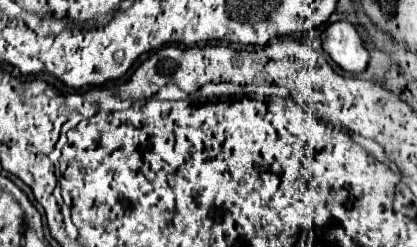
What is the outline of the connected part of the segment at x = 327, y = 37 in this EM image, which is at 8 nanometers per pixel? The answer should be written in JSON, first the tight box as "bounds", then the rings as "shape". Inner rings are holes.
{"bounds":[321,20,369,74],"shape":[[[341,20],[327,26],[321,36],[323,50],[345,70],[359,74],[369,64],[369,52],[355,24]]]}

